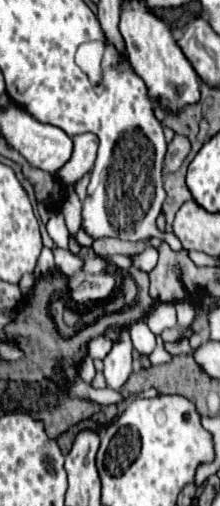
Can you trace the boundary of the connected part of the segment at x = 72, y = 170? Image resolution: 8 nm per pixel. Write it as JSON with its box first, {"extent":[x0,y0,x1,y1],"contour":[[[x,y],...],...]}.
{"extent":[58,133,98,189],"contour":[[[94,133],[74,135],[72,141],[74,141],[74,157],[62,167],[62,173],[58,173],[66,189],[72,189],[72,183],[76,183],[80,177],[92,171],[98,153],[98,137]]]}

